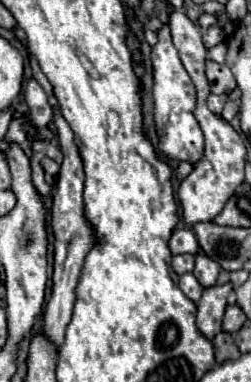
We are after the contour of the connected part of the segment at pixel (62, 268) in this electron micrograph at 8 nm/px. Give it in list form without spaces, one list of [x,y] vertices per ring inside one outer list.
[[[29,54],[29,62],[31,62],[31,70],[33,70],[33,78],[43,86],[49,104],[53,108],[53,124],[57,128],[57,140],[63,152],[63,164],[61,164],[61,172],[57,178],[57,188],[53,194],[53,206],[51,206],[51,224],[53,224],[53,236],[55,236],[55,264],[53,264],[53,292],[51,292],[51,300],[47,302],[47,310],[43,316],[43,332],[45,338],[59,350],[59,346],[65,340],[65,330],[67,324],[73,316],[73,304],[75,304],[75,288],[81,276],[81,268],[85,262],[85,256],[89,254],[89,250],[95,246],[95,232],[91,228],[91,224],[85,218],[85,206],[83,206],[83,184],[85,184],[85,172],[83,172],[83,160],[79,154],[79,148],[75,144],[73,138],[73,130],[69,128],[69,124],[65,122],[65,118],[61,116],[59,110],[59,102],[53,94],[53,86],[49,84],[49,80],[45,78],[45,74],[41,72],[37,60]]]

